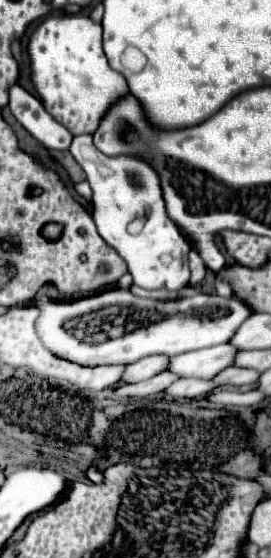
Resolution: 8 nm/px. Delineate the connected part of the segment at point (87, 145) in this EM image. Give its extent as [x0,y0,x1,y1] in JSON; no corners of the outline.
[69,134,191,290]

